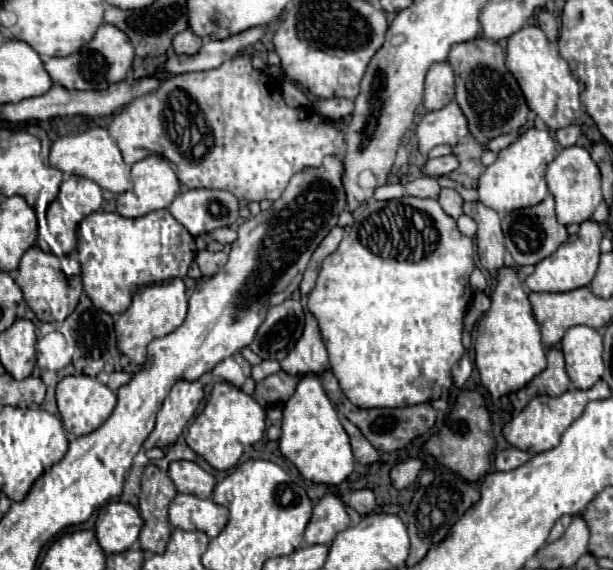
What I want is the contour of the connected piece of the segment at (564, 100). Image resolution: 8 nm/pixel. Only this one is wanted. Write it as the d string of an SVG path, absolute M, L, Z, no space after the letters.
M523 27L521 31L513 33L507 43L507 67L517 79L527 107L537 113L537 117L543 119L551 131L557 131L561 127L569 125L579 125L585 127L587 113L581 111L581 93L583 93L583 83L571 73L569 65L565 59L561 59L557 47L549 43L545 33L539 27Z

